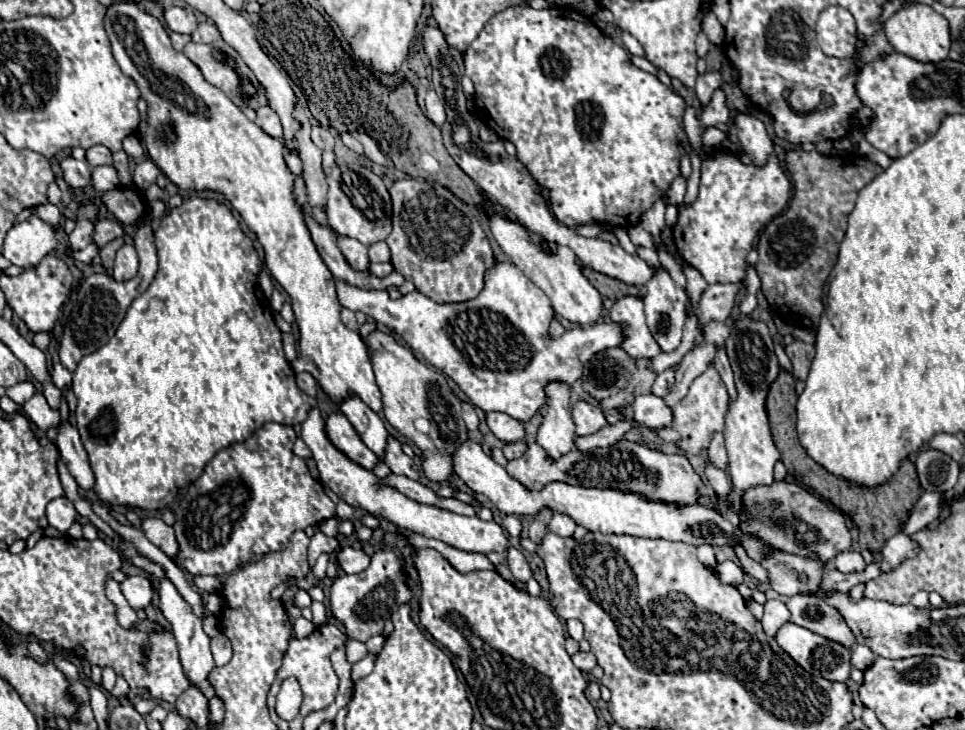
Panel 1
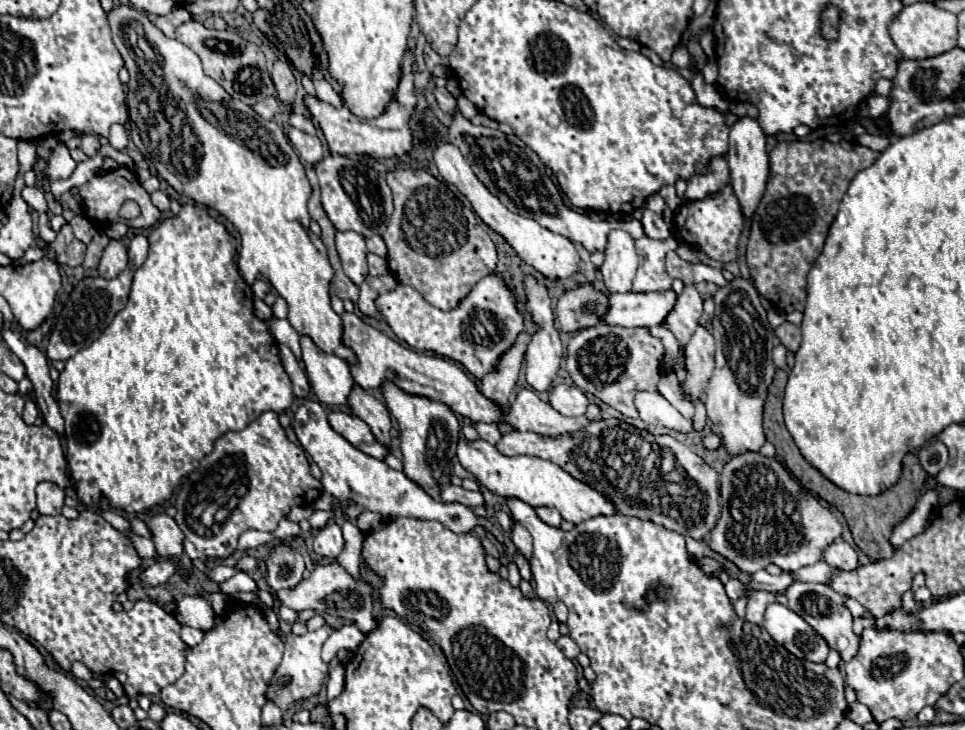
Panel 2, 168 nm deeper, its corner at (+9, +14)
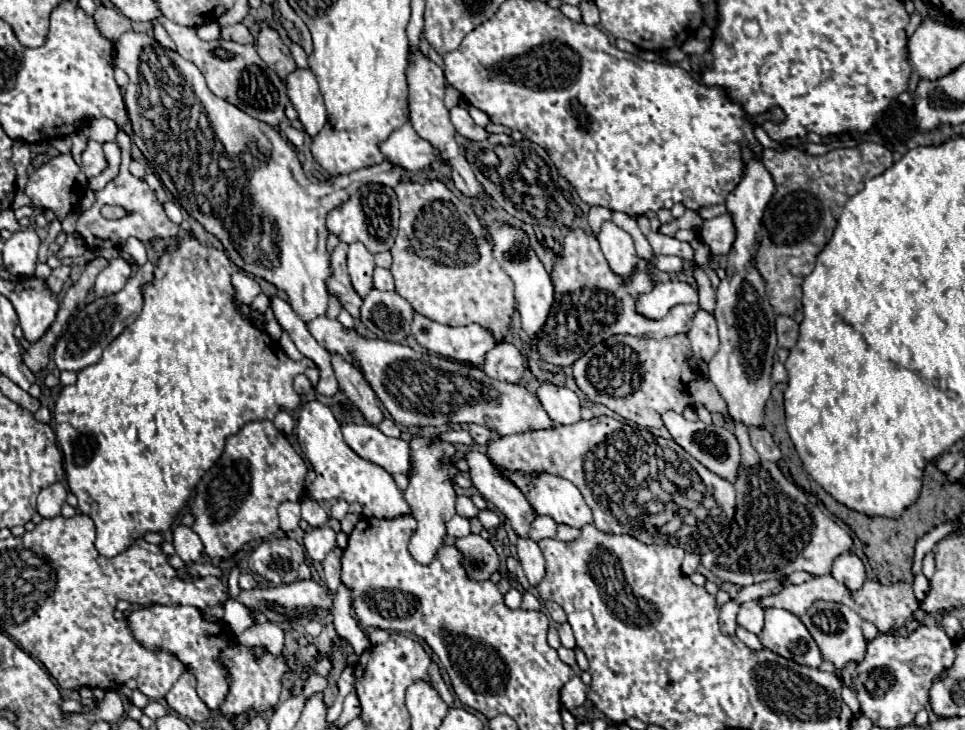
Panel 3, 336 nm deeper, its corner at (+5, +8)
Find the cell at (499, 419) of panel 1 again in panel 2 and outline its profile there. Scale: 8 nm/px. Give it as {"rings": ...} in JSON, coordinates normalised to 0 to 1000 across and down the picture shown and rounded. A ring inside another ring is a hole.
{"rings":[[[539,456],[535,470],[531,473],[531,478],[518,492],[516,505],[506,511],[497,525],[497,538],[502,538],[502,544],[512,549],[516,558],[526,555],[526,544],[528,544],[531,530],[537,522],[539,500],[541,500],[543,481],[545,481],[549,464],[551,464],[551,456]]]}

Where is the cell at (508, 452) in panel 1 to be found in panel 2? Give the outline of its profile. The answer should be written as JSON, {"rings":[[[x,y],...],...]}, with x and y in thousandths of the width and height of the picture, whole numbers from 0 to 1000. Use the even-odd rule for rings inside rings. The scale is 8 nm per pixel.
{"rings":[[[493,579],[493,590],[508,610],[514,610],[518,604],[518,599],[520,599],[520,593],[518,593],[518,588],[516,588],[514,579]]]}

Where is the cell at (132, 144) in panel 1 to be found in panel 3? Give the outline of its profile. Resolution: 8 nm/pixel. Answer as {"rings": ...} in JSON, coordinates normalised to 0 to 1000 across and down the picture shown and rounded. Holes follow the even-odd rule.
{"rings":[[[93,163],[87,174],[85,182],[91,190],[97,190],[102,196],[110,196],[110,193],[120,193],[120,182],[122,182],[122,171],[116,163]]]}

